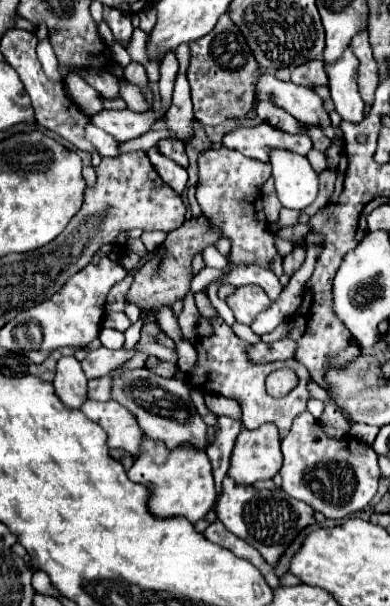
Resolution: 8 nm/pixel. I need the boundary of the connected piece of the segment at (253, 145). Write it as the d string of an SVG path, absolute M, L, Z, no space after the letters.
M260 123L254 127L238 127L224 135L222 145L260 161L268 161L270 147L282 147L300 155L306 155L312 149L312 141L308 135L290 135L268 123Z

